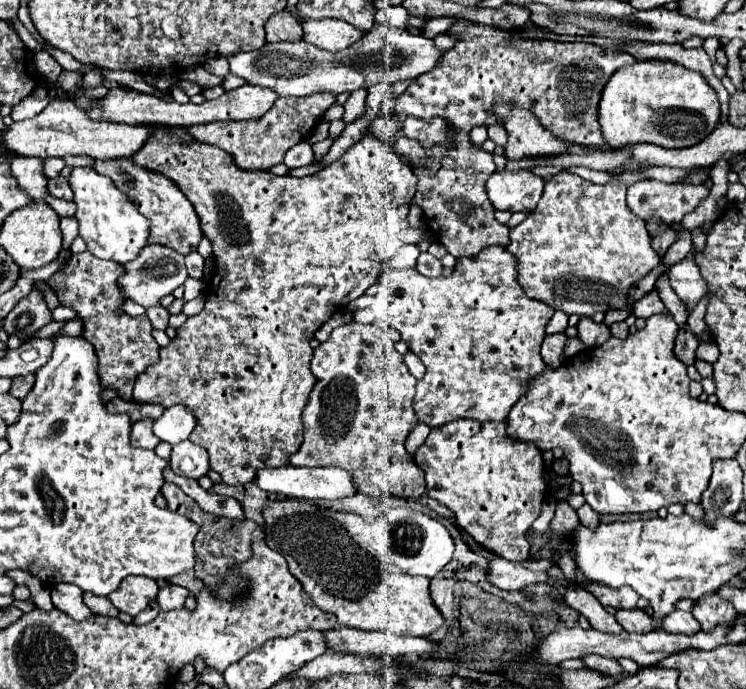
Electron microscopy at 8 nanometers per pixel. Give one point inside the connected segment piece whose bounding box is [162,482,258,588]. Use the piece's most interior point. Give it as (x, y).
(221, 542)

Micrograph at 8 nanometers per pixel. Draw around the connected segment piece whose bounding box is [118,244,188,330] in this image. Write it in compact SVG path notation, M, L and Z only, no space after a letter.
M148 244L138 252L138 258L130 260L130 264L122 264L122 268L124 268L124 274L122 274L122 278L118 278L118 286L122 286L122 296L138 302L140 306L144 306L146 316L148 316L148 320L152 322L154 328L166 330L170 312L160 306L160 300L164 296L172 294L172 290L182 286L184 280L188 278L188 272L186 272L186 266L184 266L184 256L178 254L172 248Z

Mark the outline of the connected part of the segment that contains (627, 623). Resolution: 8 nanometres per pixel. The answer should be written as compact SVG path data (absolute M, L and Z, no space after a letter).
M618 610L616 620L626 632L650 632L654 628L662 628L662 622L654 622L642 610Z

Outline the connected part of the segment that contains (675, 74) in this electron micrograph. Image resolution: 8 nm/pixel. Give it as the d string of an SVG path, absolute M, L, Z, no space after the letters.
M636 60L610 76L600 104L598 122L606 144L630 146L638 142L662 148L686 148L704 140L718 124L720 104L716 92L700 72L688 70L670 60Z

